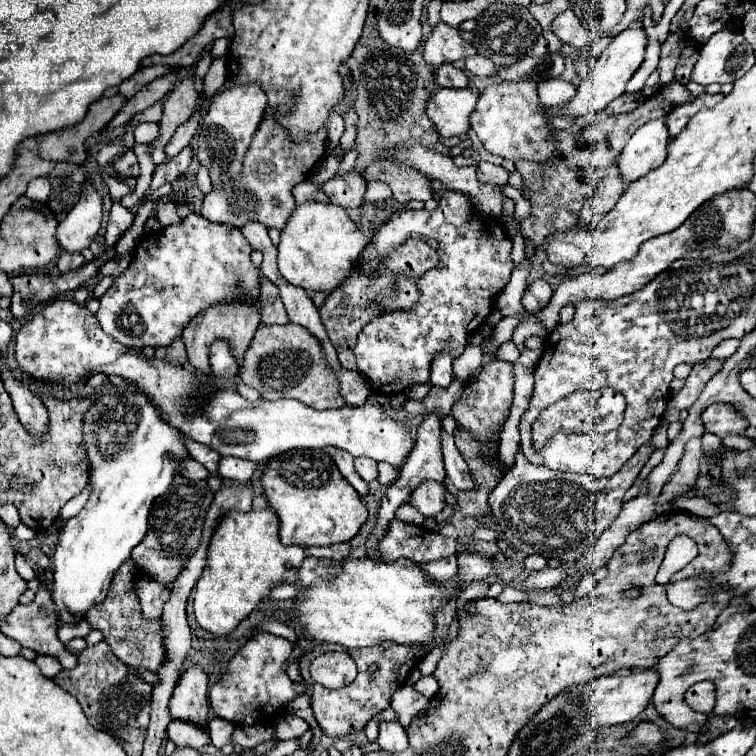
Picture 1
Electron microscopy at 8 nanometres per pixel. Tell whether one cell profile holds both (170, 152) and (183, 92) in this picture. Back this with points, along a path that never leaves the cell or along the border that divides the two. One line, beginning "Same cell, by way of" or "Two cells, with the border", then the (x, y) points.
Two cells, with the border (165, 161), (165, 146), (175, 135), (176, 129), (180, 125), (185, 124), (185, 122), (188, 122), (189, 118), (195, 115), (195, 112), (201, 110)

